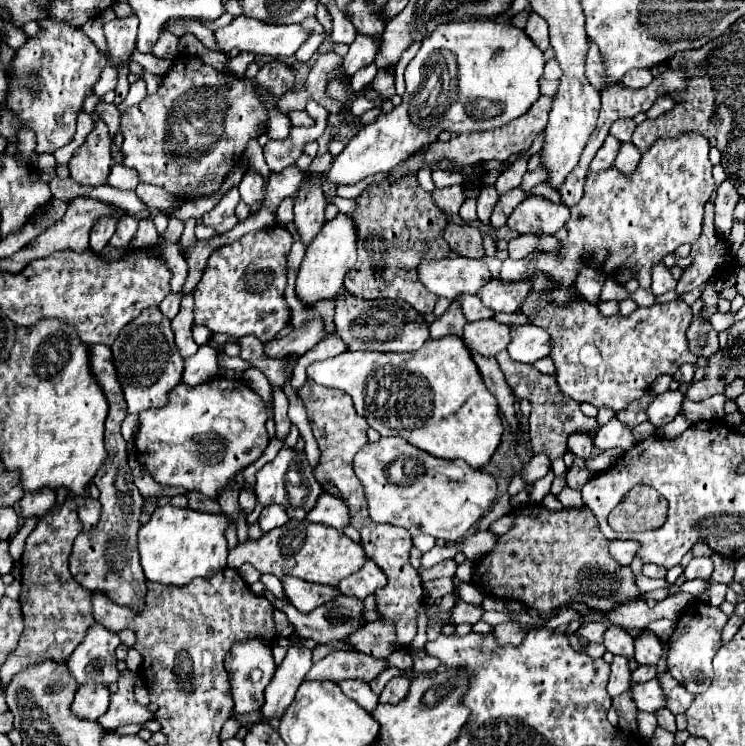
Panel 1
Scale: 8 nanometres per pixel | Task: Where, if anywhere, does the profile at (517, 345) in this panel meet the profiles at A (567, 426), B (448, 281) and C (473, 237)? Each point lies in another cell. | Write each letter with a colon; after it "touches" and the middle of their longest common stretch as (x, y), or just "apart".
A: touches (517, 361)
B: apart
C: apart

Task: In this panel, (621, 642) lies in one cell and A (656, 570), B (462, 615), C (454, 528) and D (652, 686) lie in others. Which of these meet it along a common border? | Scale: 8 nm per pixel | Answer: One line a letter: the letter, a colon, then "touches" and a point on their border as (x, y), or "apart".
A: apart
B: apart
C: apart
D: apart

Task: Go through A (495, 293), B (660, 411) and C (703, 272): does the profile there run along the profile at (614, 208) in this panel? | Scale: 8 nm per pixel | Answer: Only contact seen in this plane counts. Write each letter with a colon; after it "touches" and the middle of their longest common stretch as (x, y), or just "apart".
A: touches (515, 281)
B: apart
C: touches (702, 222)

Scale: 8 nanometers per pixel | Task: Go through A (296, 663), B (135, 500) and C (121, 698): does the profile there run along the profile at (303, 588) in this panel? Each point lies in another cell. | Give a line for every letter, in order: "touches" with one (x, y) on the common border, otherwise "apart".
A: apart
B: apart
C: apart

